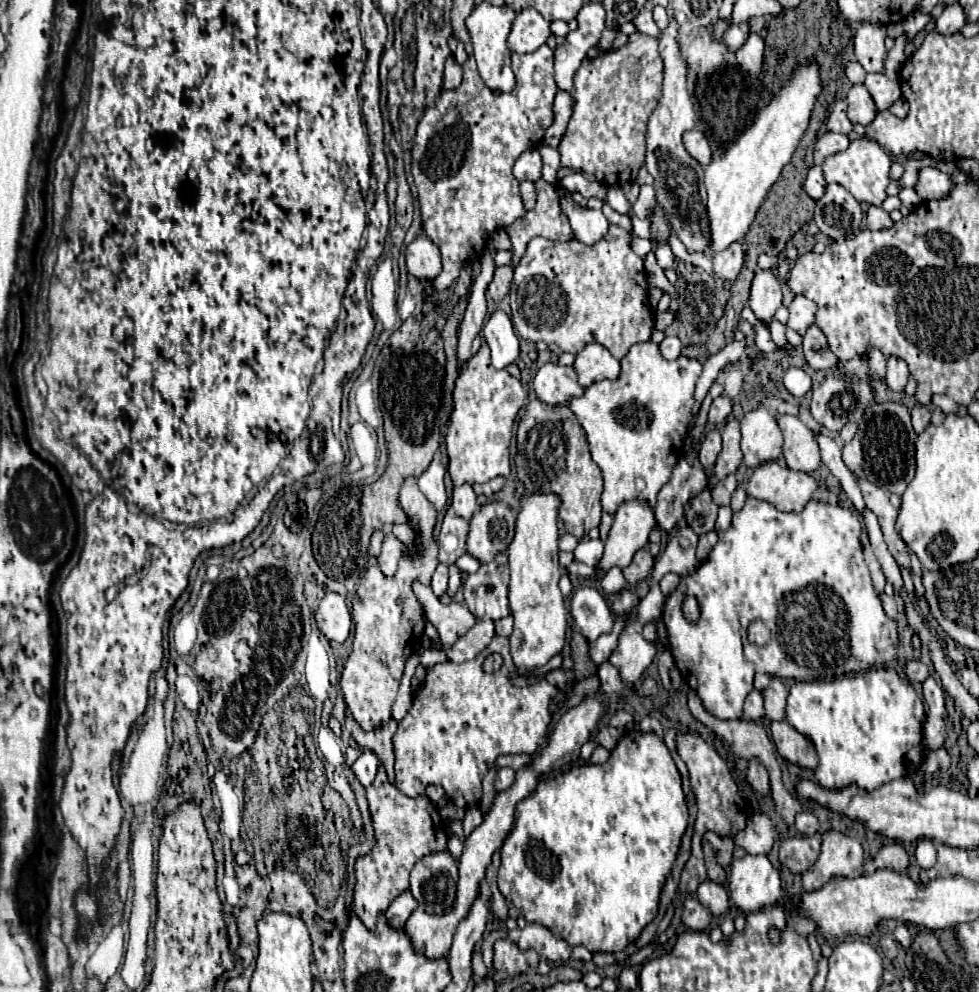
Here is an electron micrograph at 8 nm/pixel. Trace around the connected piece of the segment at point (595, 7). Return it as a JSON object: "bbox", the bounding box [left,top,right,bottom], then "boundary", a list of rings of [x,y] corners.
{"bbox":[554,1,604,91],"boundary":[[[590,1],[584,3],[576,21],[578,29],[566,35],[566,41],[554,49],[554,71],[556,71],[556,85],[564,91],[572,89],[572,79],[580,69],[586,51],[596,45],[604,31],[604,7],[602,3]]]}

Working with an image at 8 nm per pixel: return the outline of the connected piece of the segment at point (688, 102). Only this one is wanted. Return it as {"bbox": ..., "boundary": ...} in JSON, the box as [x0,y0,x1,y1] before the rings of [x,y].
{"bbox":[646,19,710,253],"boundary":[[[670,19],[668,29],[660,35],[660,55],[664,57],[664,87],[660,105],[654,109],[646,123],[646,169],[654,177],[656,201],[668,217],[672,233],[686,245],[688,253],[708,253],[710,249],[710,223],[706,213],[706,189],[704,169],[682,145],[682,135],[694,129],[698,123],[698,109],[686,89],[686,69],[680,61],[680,49],[676,45],[676,21]]]}

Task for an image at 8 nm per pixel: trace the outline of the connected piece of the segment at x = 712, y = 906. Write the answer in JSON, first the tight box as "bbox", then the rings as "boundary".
{"bbox":[696,881,728,915],"boundary":[[[714,881],[700,883],[696,897],[706,909],[712,911],[712,915],[722,915],[728,909],[728,893],[720,883]]]}

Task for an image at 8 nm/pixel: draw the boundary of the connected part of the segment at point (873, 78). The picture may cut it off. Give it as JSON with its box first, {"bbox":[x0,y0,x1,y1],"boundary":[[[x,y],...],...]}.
{"bbox":[864,73,902,112],"boundary":[[[868,73],[864,85],[870,91],[870,95],[872,95],[872,99],[874,99],[879,112],[890,109],[892,103],[902,99],[900,83],[898,81],[890,81],[882,73]]]}

